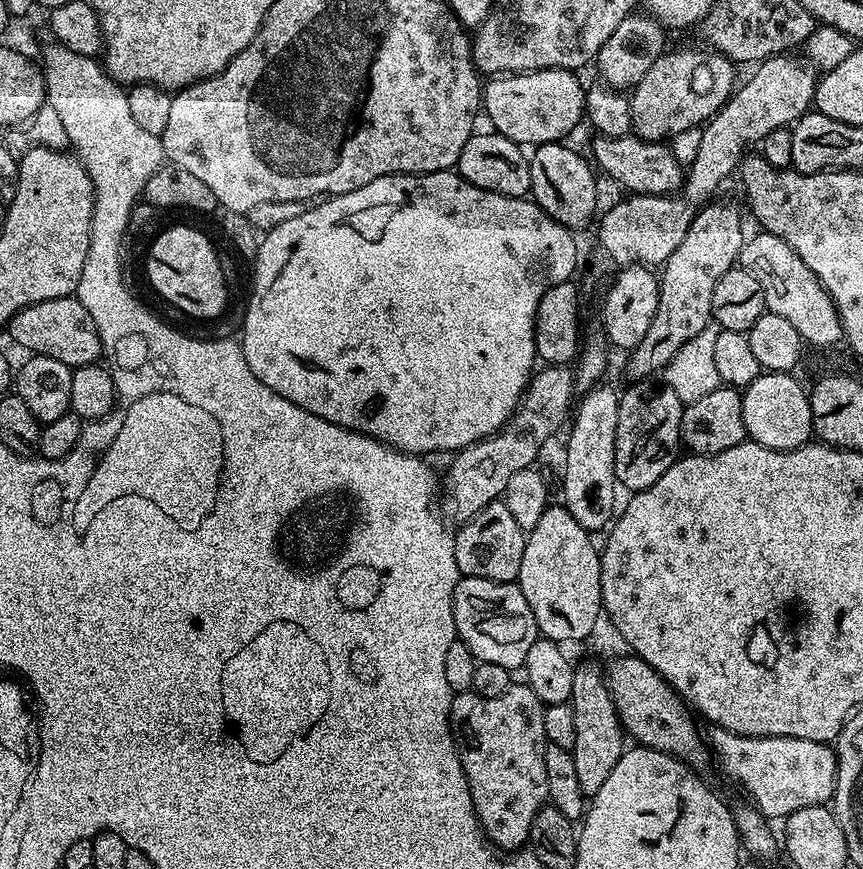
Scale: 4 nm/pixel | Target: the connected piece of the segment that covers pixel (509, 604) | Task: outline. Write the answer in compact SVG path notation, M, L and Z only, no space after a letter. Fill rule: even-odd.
M461 576L454 590L454 626L456 635L479 662L495 662L510 670L523 669L526 654L538 638L534 614L522 594L519 583L494 582L490 578Z

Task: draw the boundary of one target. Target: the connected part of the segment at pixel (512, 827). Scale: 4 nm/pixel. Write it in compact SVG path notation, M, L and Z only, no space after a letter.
M513 682L506 694L498 698L482 698L474 691L458 692L452 697L452 735L458 745L462 770L468 779L480 829L500 850L520 850L529 843L532 823L538 810L545 807L546 766L542 745L544 738L544 709L534 690L524 682Z

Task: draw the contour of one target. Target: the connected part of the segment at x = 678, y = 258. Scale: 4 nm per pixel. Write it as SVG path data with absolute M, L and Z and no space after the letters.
M716 203L705 204L696 213L686 238L682 238L678 250L674 250L674 254L670 254L662 266L658 276L660 297L654 322L650 322L646 338L642 338L642 342L638 342L629 355L632 357L628 360L628 372L633 381L646 380L663 373L664 367L671 362L674 354L678 354L680 347L690 342L690 338L702 334L706 325L713 323L714 286L718 286L718 278L722 278L722 274L737 267L746 239L744 220L739 210L732 204Z

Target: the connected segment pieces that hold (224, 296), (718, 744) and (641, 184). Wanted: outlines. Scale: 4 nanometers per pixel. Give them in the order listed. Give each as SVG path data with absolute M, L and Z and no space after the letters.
M176 224L156 236L156 241L148 248L148 280L152 288L168 304L173 304L180 312L193 316L196 320L215 321L225 315L228 304L228 284L224 281L224 268L220 265L220 256L214 245L208 241L204 232L196 228L187 228L184 224Z
M718 727L711 731L711 755L720 759L721 770L769 821L783 821L792 812L831 801L836 790L836 753L831 743L785 736L739 736Z
M635 134L618 138L597 135L595 139L591 159L599 171L610 174L610 178L614 178L614 182L621 184L629 193L637 196L671 196L683 189L685 169L674 158L667 143L641 140Z

